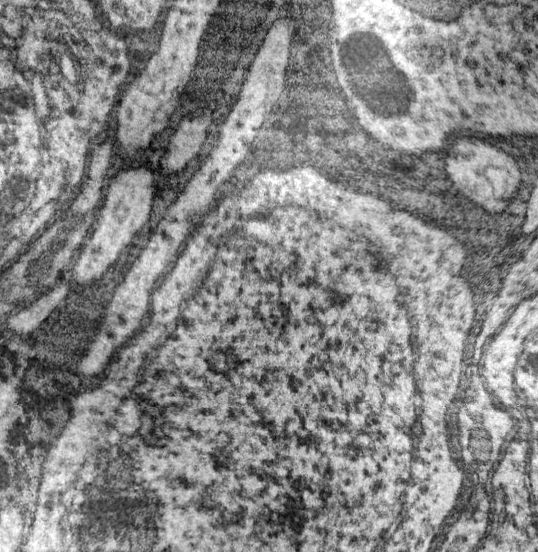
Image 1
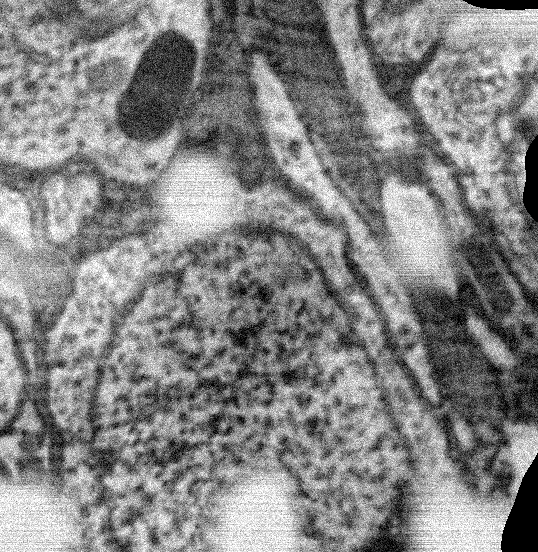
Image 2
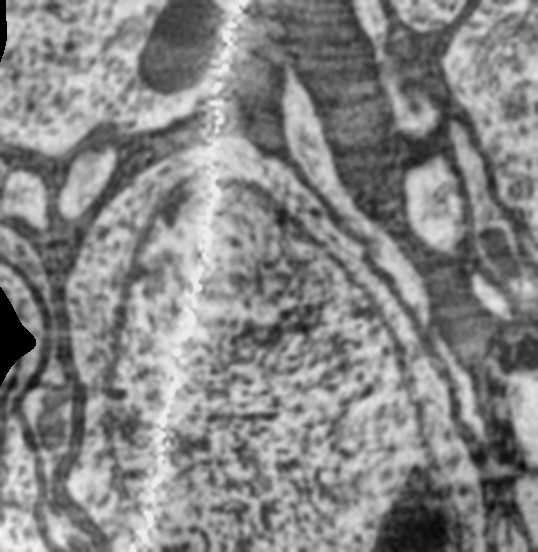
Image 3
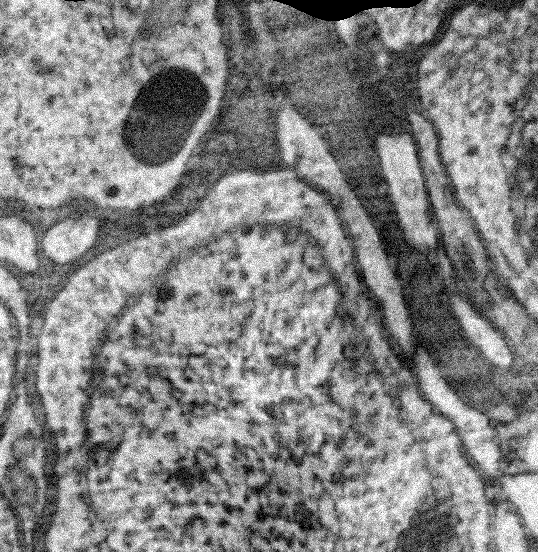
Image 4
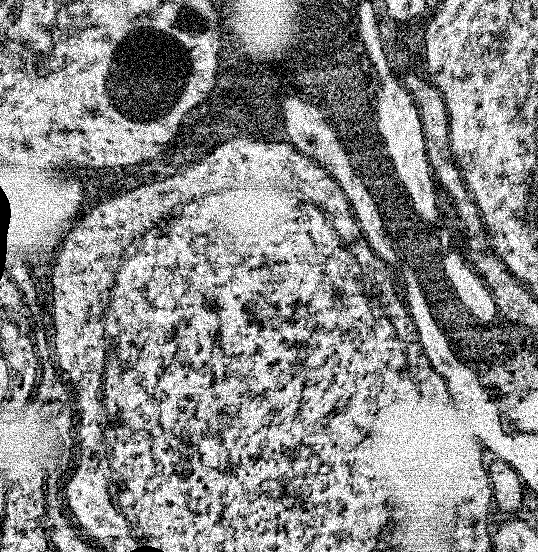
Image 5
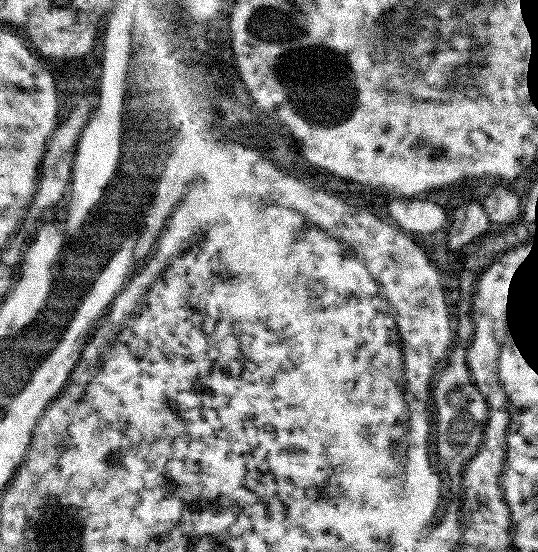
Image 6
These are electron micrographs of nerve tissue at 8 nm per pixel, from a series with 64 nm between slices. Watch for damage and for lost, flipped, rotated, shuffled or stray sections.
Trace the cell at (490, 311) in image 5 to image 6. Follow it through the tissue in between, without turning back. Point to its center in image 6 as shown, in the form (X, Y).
(29, 297)

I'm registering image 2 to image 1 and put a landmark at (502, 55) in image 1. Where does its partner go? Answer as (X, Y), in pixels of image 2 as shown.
(34, 85)

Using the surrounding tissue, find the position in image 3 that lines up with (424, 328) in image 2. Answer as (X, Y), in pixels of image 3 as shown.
(434, 302)

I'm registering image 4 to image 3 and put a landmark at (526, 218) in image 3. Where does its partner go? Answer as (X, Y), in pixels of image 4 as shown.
(485, 224)

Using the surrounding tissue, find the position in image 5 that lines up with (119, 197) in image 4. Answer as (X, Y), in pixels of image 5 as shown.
(106, 150)

